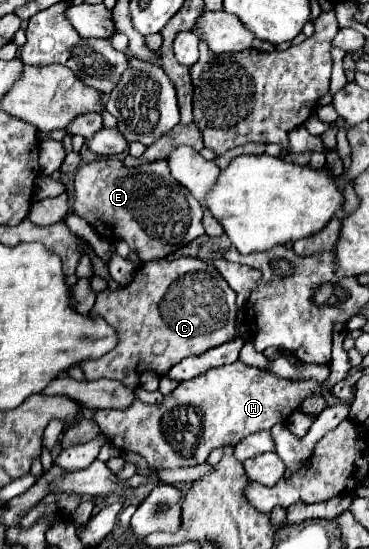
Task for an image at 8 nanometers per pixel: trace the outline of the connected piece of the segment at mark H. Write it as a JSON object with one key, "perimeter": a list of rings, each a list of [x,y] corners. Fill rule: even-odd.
{"perimeter":[[[236,360],[234,364],[224,364],[224,366],[212,368],[212,370],[204,372],[204,374],[192,378],[192,380],[180,382],[180,384],[166,396],[166,400],[164,400],[162,406],[144,406],[144,404],[142,404],[142,406],[134,406],[134,404],[132,404],[128,410],[98,410],[96,416],[94,416],[94,420],[96,420],[96,424],[100,426],[102,434],[104,434],[116,448],[120,448],[120,450],[124,450],[124,452],[136,452],[136,454],[144,456],[144,460],[148,462],[150,468],[156,468],[156,470],[174,470],[174,468],[198,466],[198,464],[206,462],[206,458],[210,456],[210,452],[212,452],[214,448],[218,448],[218,446],[228,446],[228,444],[230,444],[230,446],[236,446],[242,438],[246,438],[246,436],[250,436],[250,434],[254,434],[254,432],[270,430],[274,424],[286,422],[286,420],[290,418],[290,414],[300,406],[300,402],[302,402],[308,394],[314,394],[316,388],[320,388],[320,382],[318,382],[318,380],[298,380],[298,382],[294,382],[294,380],[284,380],[284,378],[280,378],[280,376],[268,372],[268,370],[260,370],[260,368],[256,368],[256,366],[248,366],[248,364],[240,362],[240,360]]]}

